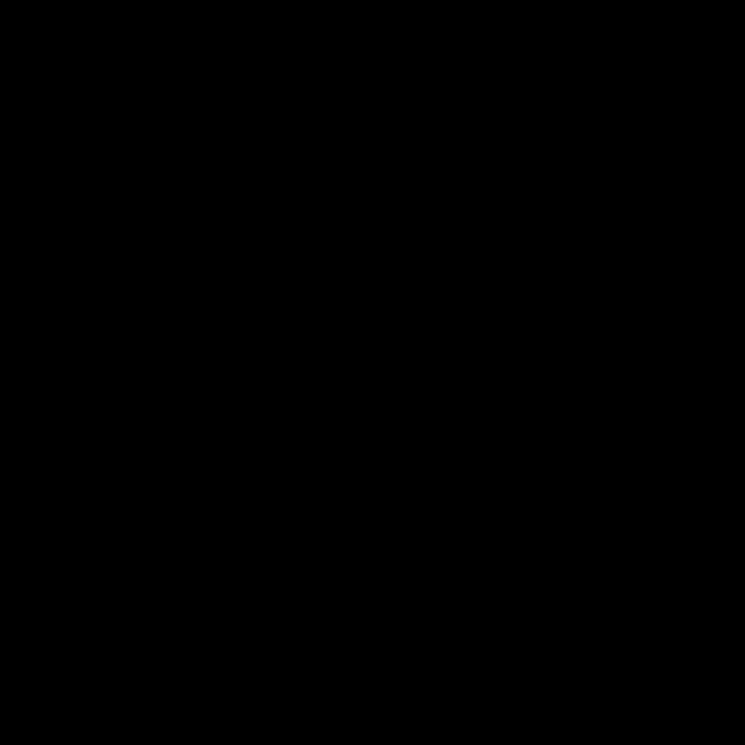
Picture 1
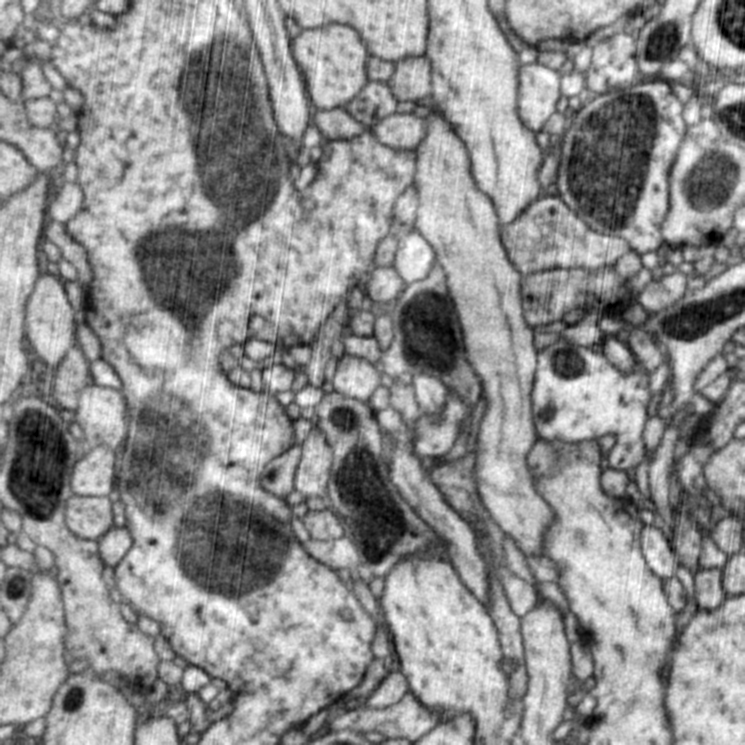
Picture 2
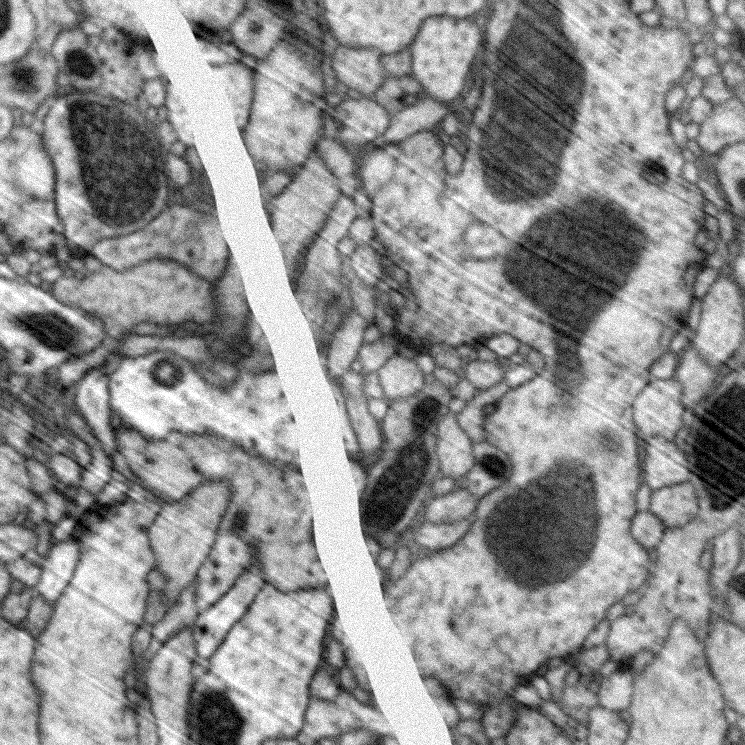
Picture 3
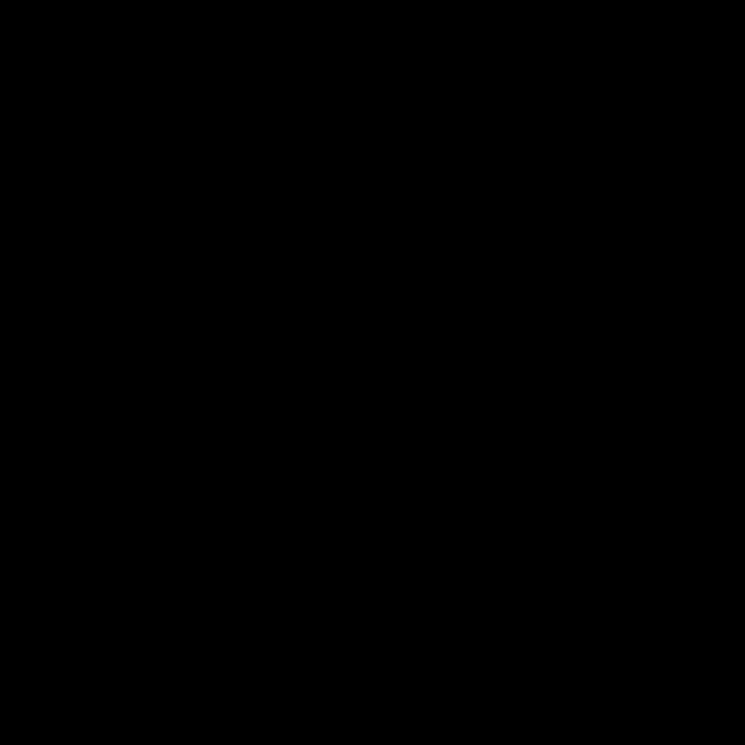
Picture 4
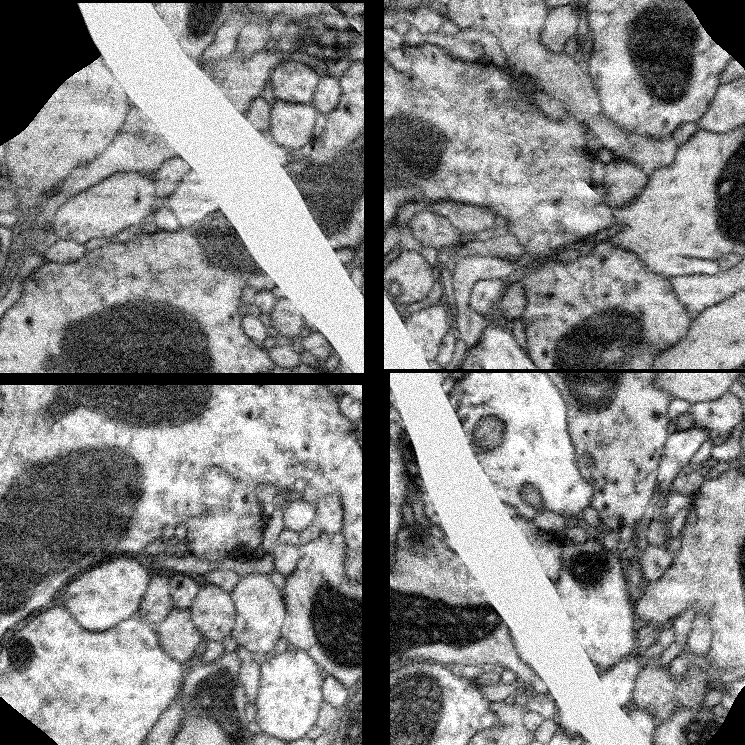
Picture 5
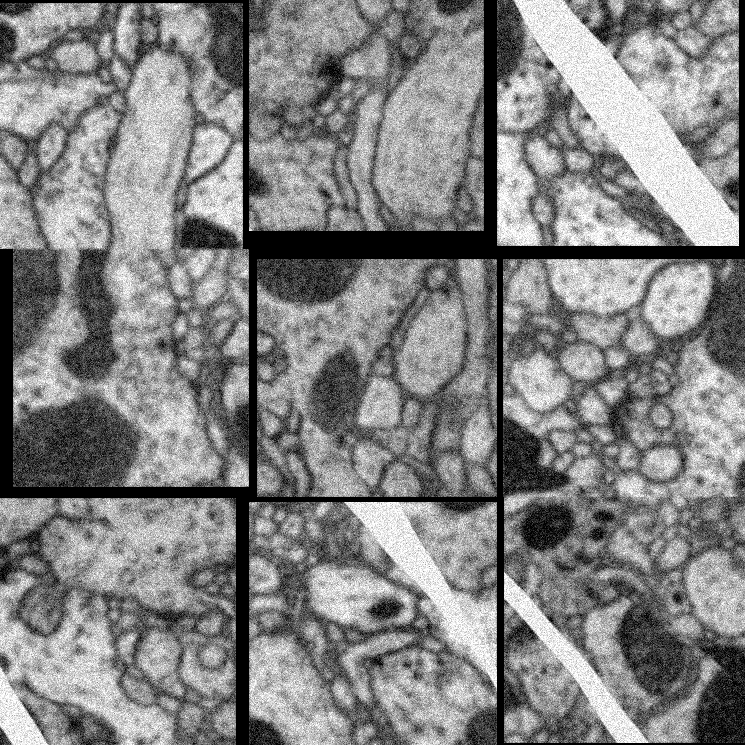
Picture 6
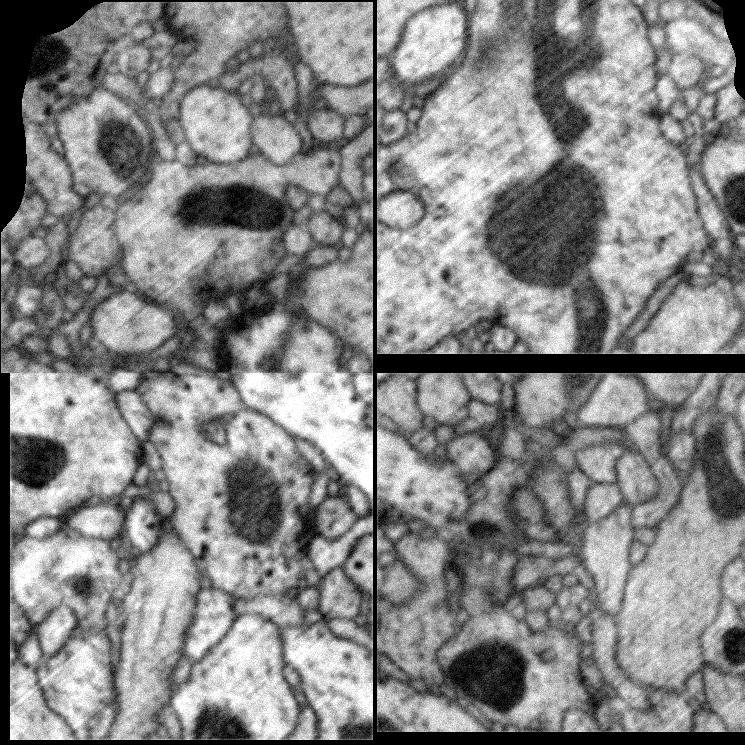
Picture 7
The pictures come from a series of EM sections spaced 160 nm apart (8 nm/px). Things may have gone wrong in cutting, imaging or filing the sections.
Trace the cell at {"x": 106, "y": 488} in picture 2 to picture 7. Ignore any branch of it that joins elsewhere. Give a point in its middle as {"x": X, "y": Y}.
{"x": 597, "y": 461}

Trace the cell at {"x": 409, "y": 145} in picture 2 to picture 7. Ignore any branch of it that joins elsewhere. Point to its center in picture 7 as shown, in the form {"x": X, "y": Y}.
{"x": 327, "y": 125}

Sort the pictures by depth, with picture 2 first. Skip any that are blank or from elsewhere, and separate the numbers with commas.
2, 3, 5, 6, 7

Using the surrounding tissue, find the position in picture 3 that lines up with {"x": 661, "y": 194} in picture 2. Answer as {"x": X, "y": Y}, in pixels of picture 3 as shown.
{"x": 66, "y": 200}

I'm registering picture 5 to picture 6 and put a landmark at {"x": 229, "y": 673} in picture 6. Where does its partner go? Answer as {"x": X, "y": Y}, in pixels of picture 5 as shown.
{"x": 392, "y": 267}

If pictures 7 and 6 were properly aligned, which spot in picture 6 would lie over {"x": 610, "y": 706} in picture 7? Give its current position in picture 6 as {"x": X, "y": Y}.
{"x": 372, "y": 206}

